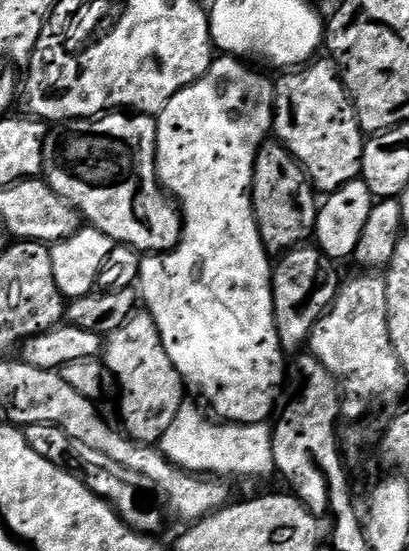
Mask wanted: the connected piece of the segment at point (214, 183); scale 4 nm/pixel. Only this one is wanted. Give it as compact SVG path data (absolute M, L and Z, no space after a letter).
M229 55L219 56L217 59L211 61L209 71L202 76L195 85L189 85L180 90L176 95L172 95L172 99L167 105L162 108L161 113L157 114L156 120L158 123L158 142L156 143L156 167L158 168L158 181L161 183L163 189L170 194L171 198L180 206L182 214L182 240L178 242L178 246L169 253L155 253L153 255L146 255L141 258L138 266L138 279L136 288L140 294L140 301L148 310L151 319L156 323L156 327L160 331L160 339L164 343L164 351L168 351L168 359L172 359L172 363L176 367L176 371L180 371L183 382L187 386L190 385L194 389L199 389L200 392L206 396L206 401L210 405L214 405L214 409L219 413L219 418L225 419L227 422L237 422L240 425L260 424L262 422L269 422L275 416L276 410L279 408L278 396L282 393L282 384L288 381L288 361L282 358L282 341L280 331L276 327L276 319L274 318L274 286L272 284L272 257L266 252L264 243L260 239L260 231L258 224L254 218L254 194L252 193L252 179L254 178L254 164L256 163L256 155L260 151L260 147L271 136L274 127L274 86L273 80L269 81L262 73L257 73L257 68L251 67L245 60Z

